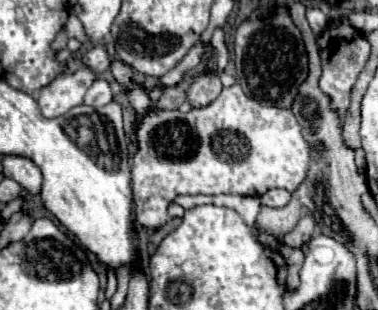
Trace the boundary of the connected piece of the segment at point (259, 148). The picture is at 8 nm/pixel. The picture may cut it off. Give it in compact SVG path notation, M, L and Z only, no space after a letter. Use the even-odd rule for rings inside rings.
M140 84L122 88L124 96L136 112L148 112L138 128L138 152L132 158L132 190L136 200L136 222L144 228L156 230L168 222L168 204L178 194L240 194L262 196L272 188L294 190L308 172L310 148L300 132L300 126L290 110L262 106L248 98L238 84L224 88L222 94L206 108L194 108L190 112L178 110L150 110L150 100Z

